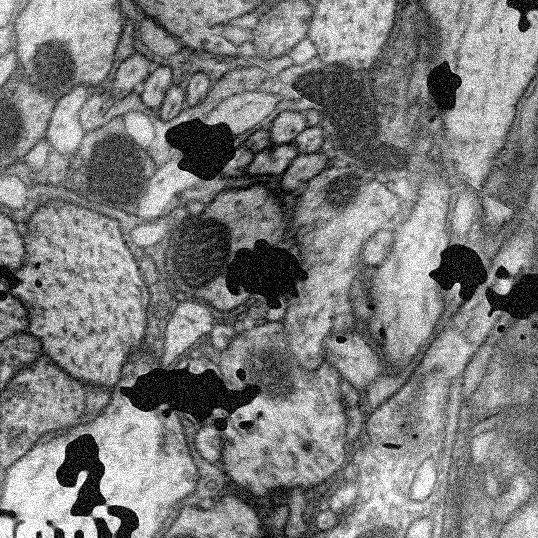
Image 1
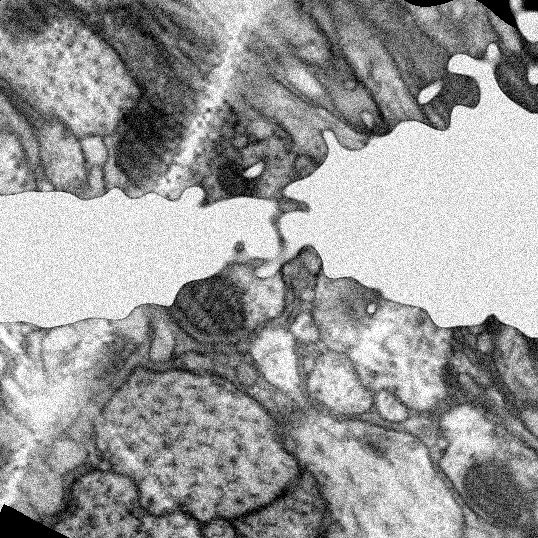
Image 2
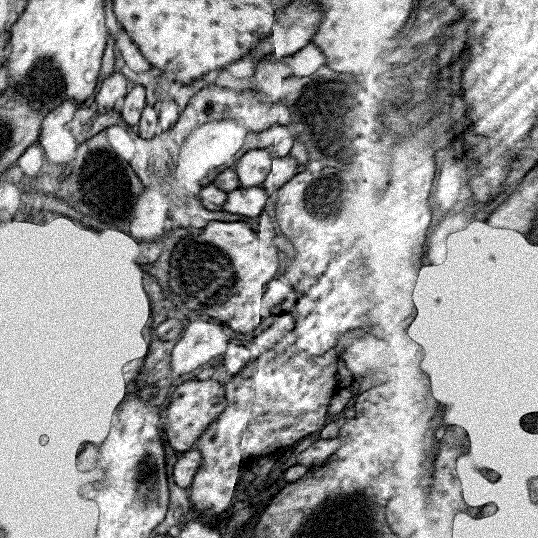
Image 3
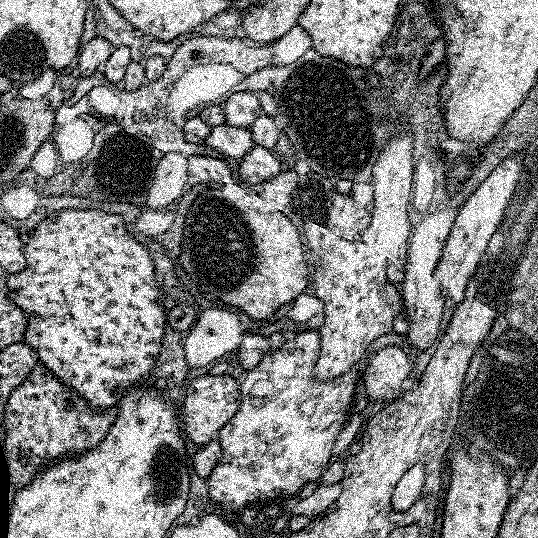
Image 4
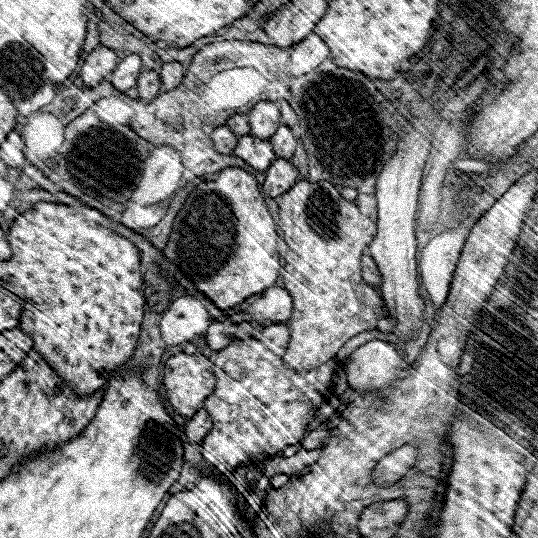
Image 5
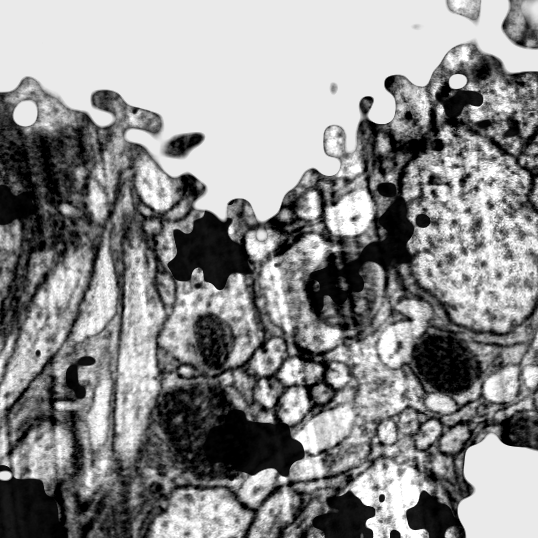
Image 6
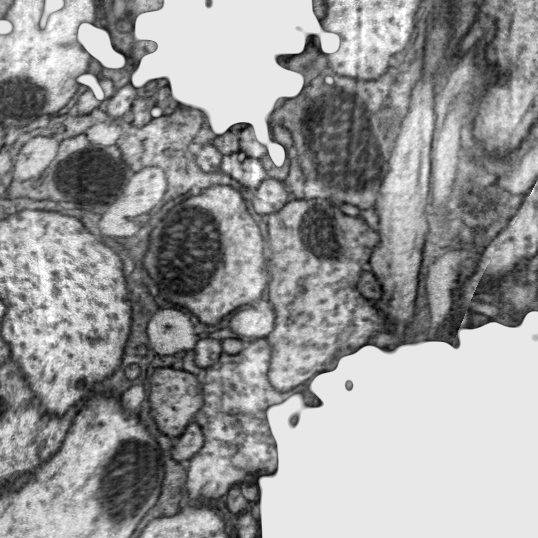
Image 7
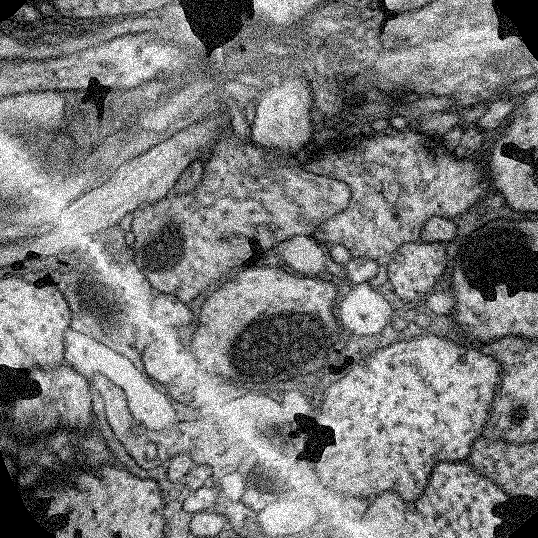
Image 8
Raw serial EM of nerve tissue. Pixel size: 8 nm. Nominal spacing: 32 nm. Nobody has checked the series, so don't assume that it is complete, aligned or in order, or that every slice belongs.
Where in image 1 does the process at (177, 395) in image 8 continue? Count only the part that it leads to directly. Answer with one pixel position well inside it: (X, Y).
(259, 142)

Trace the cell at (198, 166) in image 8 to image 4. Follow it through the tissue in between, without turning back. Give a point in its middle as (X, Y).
(396, 271)

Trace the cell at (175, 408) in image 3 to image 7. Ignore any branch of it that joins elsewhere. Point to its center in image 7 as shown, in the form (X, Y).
(176, 393)

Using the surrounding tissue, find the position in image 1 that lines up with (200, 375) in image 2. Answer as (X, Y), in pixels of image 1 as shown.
(140, 276)

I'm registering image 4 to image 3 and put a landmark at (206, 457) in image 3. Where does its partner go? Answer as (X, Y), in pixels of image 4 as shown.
(225, 450)

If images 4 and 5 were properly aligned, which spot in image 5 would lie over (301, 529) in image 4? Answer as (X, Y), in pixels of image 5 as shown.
(280, 486)

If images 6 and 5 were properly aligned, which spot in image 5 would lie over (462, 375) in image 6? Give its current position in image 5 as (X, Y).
(85, 153)

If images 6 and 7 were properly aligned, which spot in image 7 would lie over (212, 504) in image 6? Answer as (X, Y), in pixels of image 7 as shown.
(349, 59)

